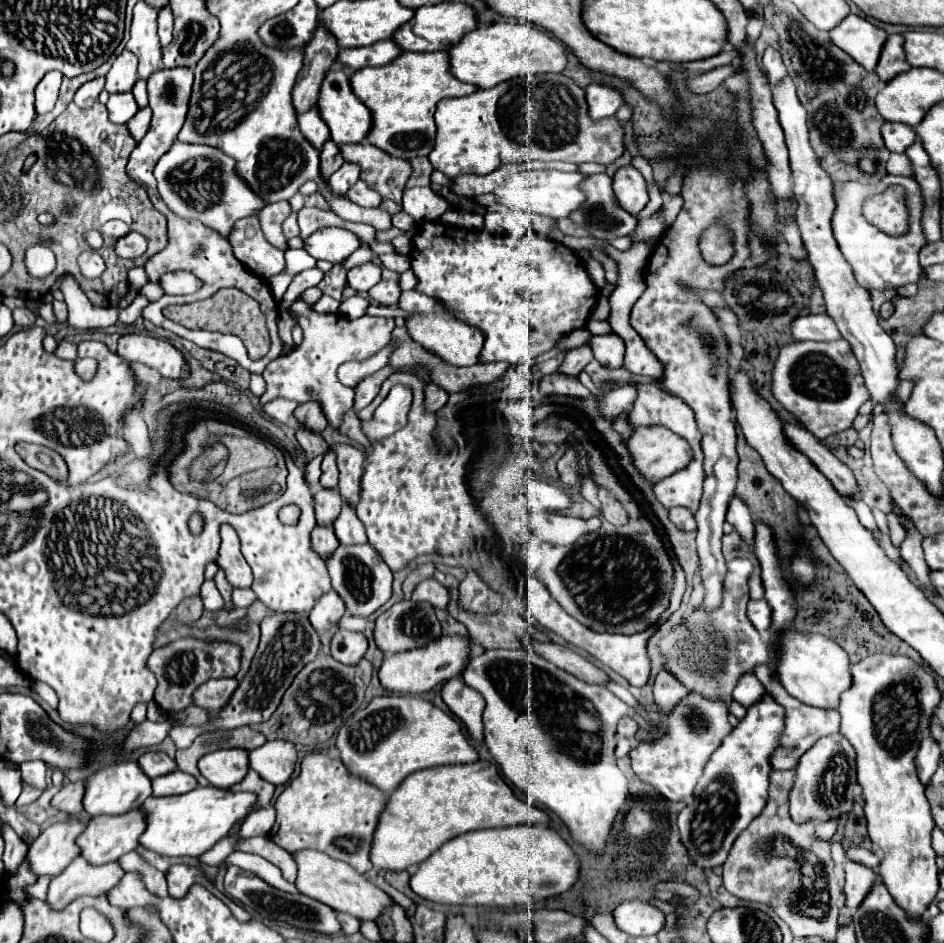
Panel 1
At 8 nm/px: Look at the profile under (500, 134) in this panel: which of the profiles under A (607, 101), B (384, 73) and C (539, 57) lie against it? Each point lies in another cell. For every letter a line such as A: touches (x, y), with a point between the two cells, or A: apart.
A: touches (588, 109)
B: touches (435, 111)
C: touches (496, 85)

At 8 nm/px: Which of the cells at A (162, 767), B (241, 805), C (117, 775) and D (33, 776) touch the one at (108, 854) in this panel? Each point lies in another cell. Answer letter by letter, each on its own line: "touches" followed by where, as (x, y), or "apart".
A: apart
B: touches (146, 824)
C: touches (114, 814)
D: apart

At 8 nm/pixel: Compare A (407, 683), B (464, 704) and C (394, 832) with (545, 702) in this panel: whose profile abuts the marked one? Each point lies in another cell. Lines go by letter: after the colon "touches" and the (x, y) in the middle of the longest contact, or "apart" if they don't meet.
A: touches (467, 663)
B: touches (484, 706)
C: touches (499, 771)

